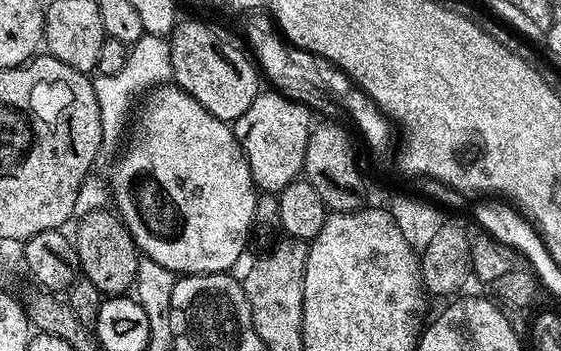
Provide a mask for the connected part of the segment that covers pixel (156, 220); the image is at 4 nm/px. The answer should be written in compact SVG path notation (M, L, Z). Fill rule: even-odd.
M161 83L151 90L152 98L140 109L140 122L132 133L132 142L128 150L116 161L112 169L112 201L115 212L118 214L124 226L130 231L137 250L143 256L149 257L154 263L166 267L171 273L187 275L190 273L226 273L233 267L232 264L244 253L248 245L248 232L252 229L252 220L256 217L256 197L258 190L252 181L252 168L248 165L246 155L238 143L233 126L227 121L218 119L202 107L185 89L175 83Z

